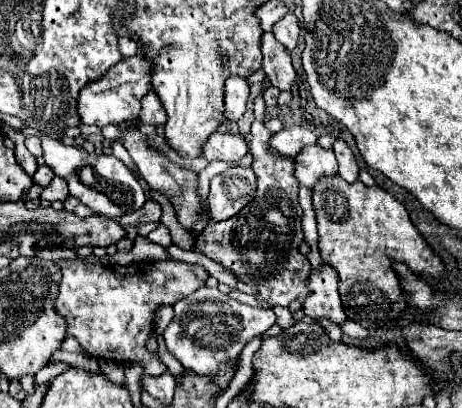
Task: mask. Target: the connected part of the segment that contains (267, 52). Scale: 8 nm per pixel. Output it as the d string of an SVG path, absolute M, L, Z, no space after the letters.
M273 34L261 36L261 50L263 50L263 70L271 78L271 84L283 92L291 92L291 86L295 84L297 78L291 64L291 56L275 40Z

